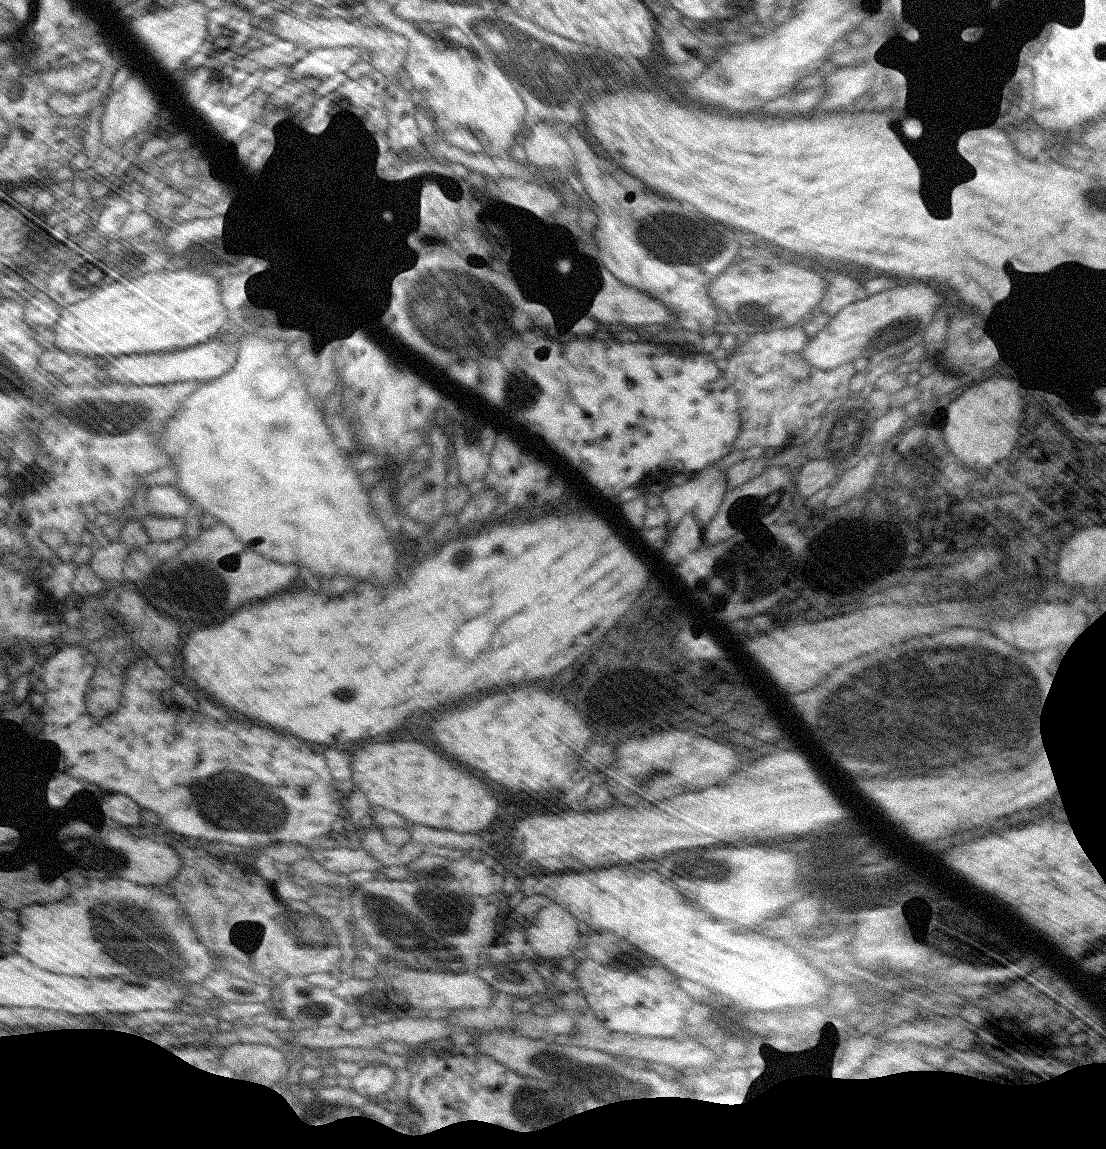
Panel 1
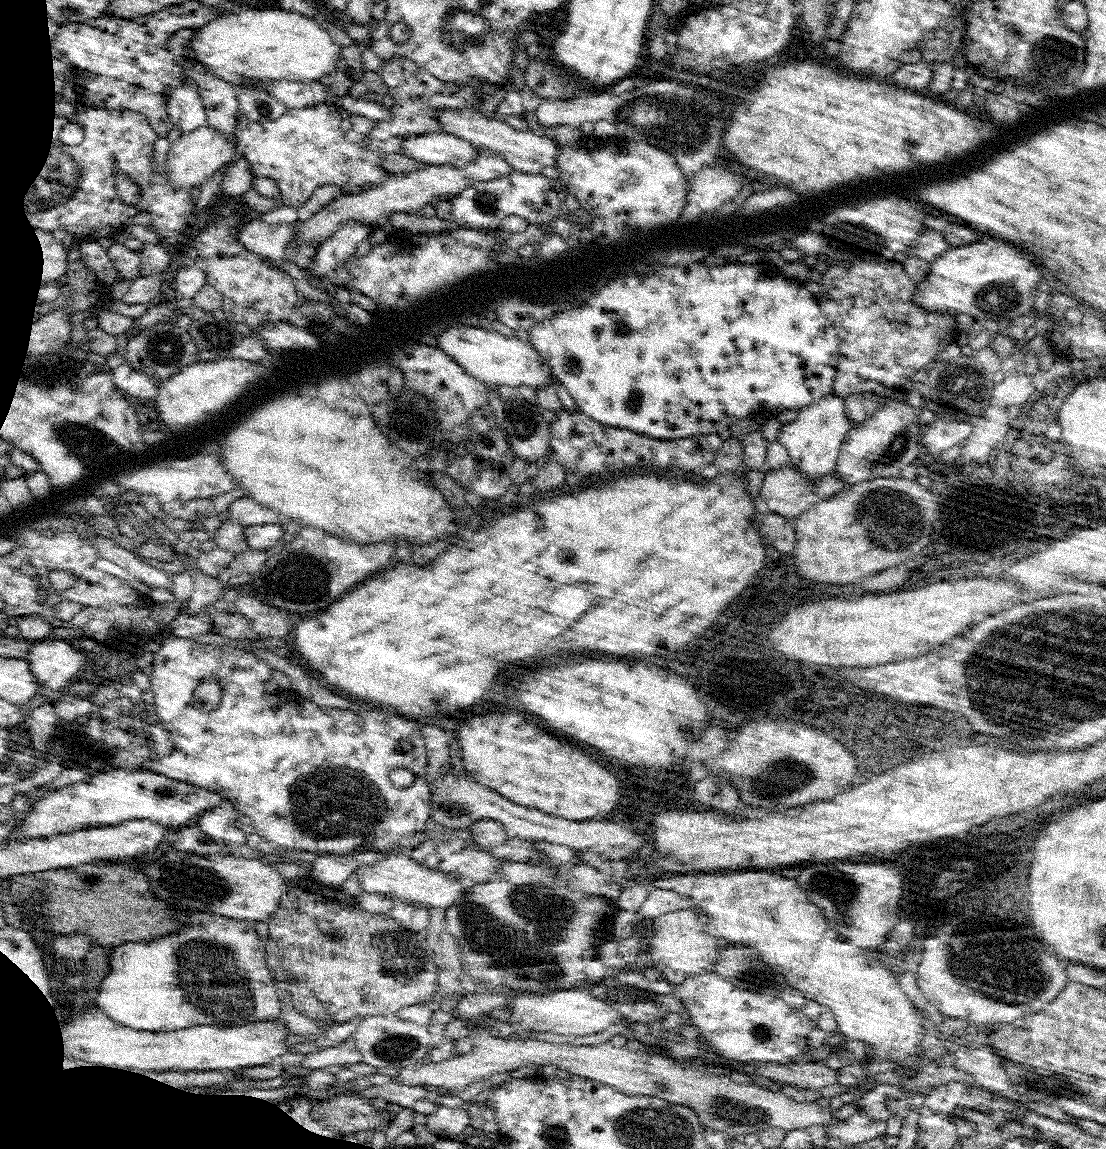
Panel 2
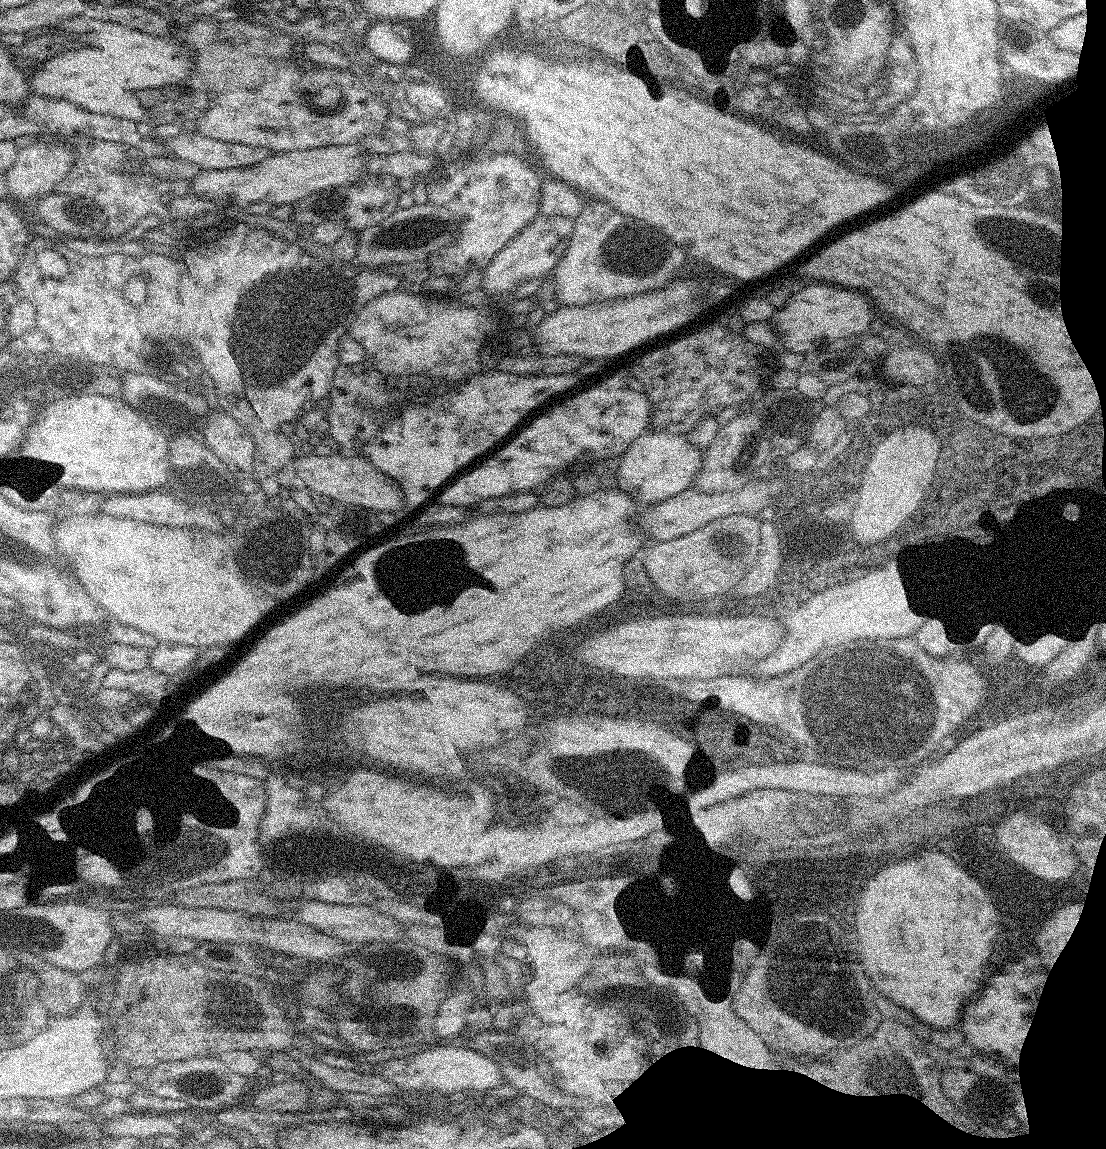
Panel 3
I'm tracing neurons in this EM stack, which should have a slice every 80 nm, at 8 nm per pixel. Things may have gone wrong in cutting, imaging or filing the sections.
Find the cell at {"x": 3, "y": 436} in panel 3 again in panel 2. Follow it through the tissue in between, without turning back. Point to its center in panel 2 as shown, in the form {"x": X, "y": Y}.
{"x": 127, "y": 380}

